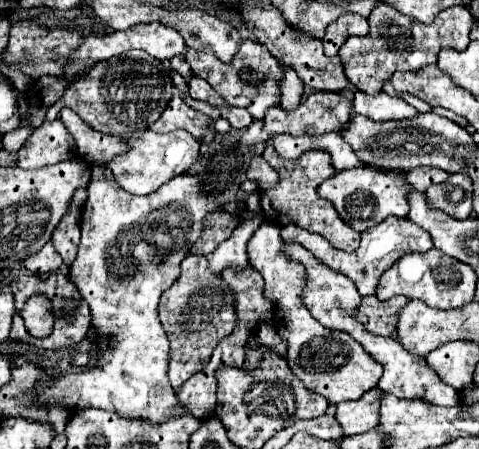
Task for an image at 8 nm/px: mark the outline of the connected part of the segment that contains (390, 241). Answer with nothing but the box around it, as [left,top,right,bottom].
[281,216,433,296]

